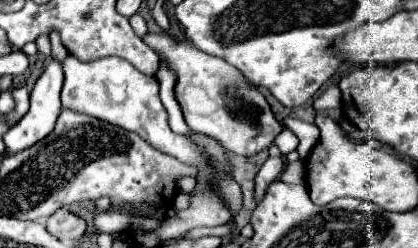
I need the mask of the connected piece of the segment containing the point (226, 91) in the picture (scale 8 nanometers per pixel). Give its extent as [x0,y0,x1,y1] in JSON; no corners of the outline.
[145,32,283,156]

